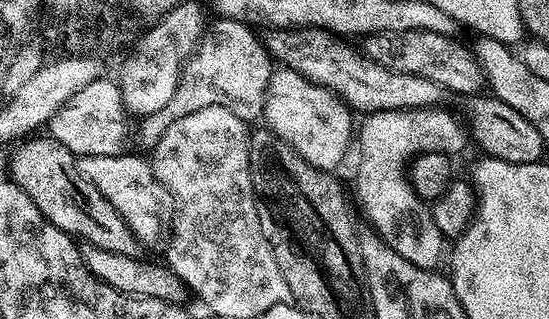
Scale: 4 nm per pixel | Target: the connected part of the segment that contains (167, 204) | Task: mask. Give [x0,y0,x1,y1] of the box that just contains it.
[77,151,173,250]

